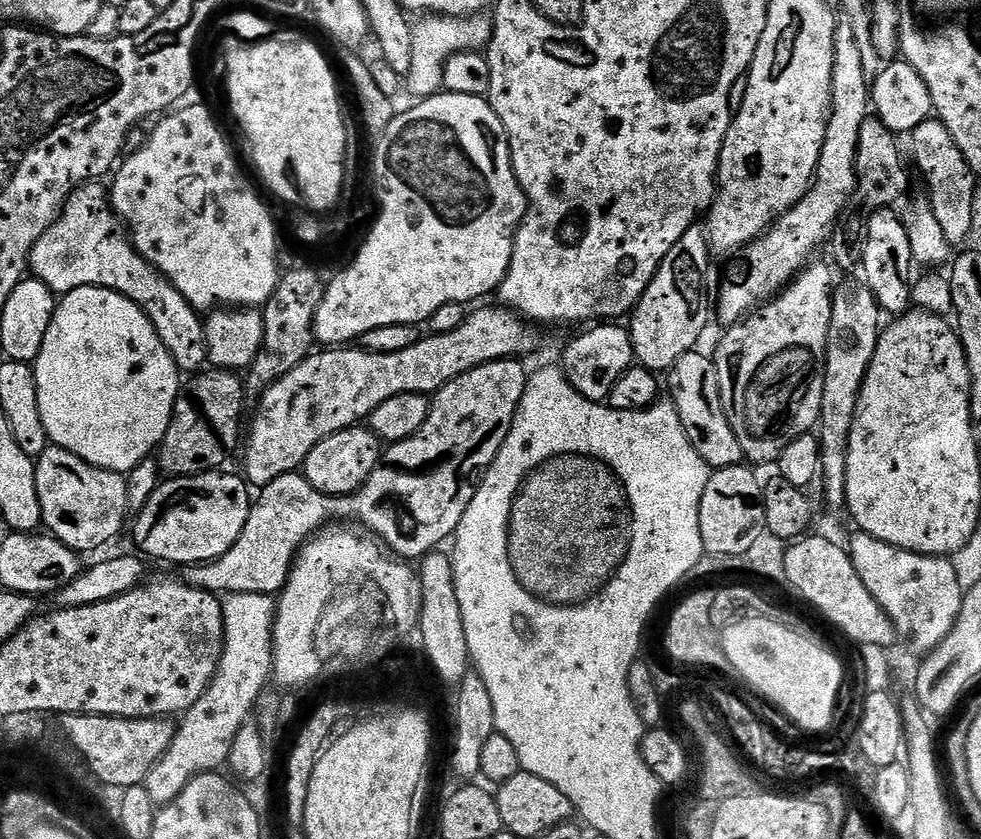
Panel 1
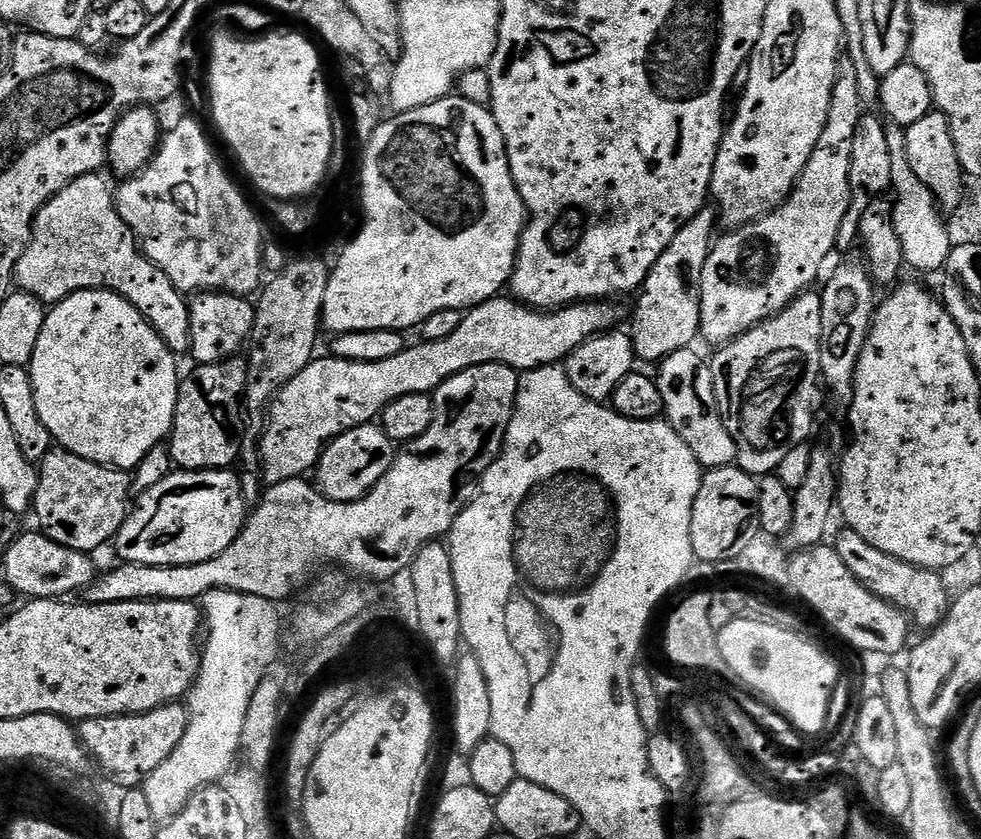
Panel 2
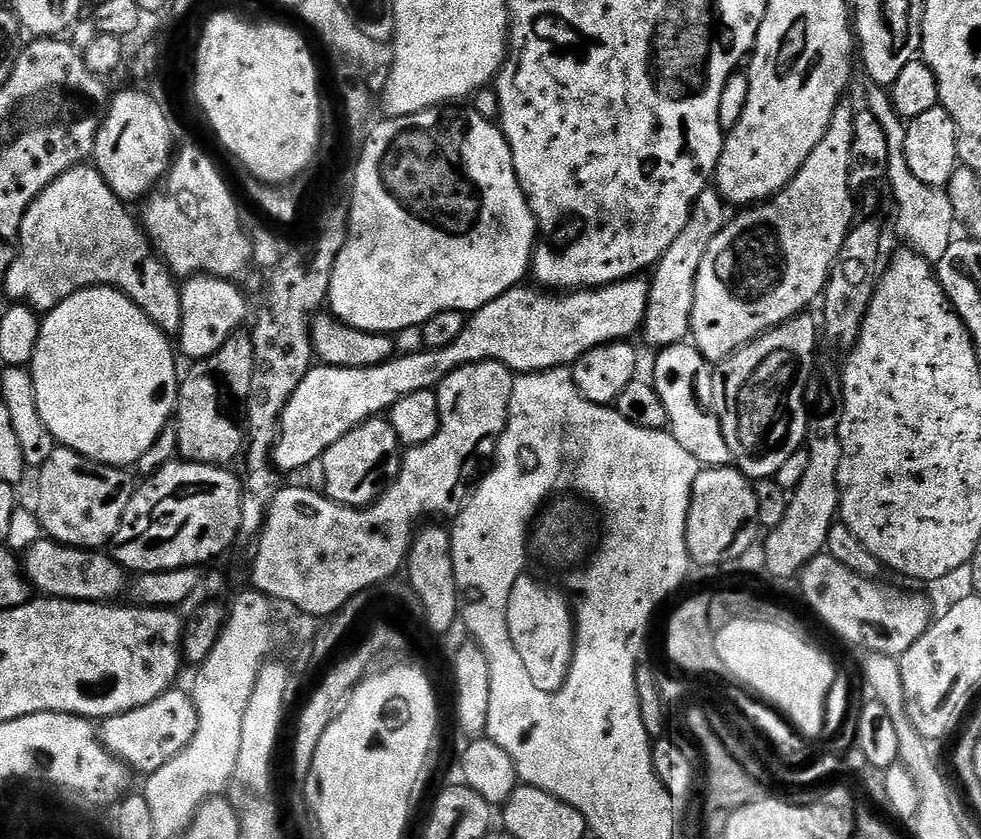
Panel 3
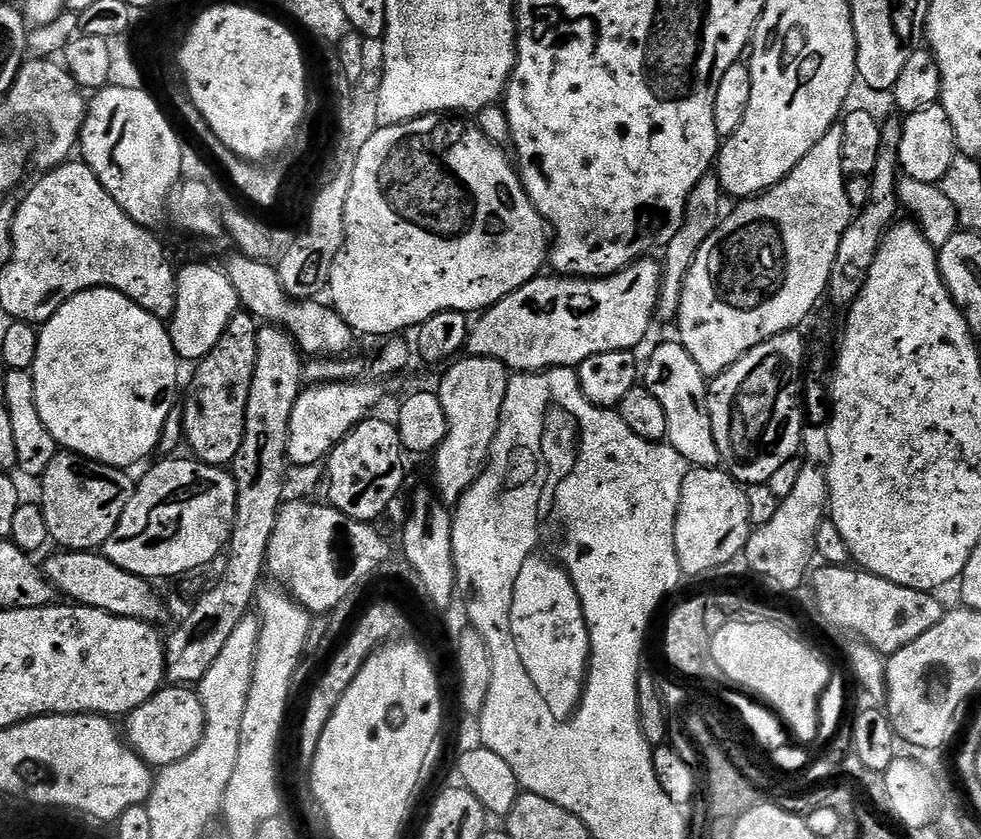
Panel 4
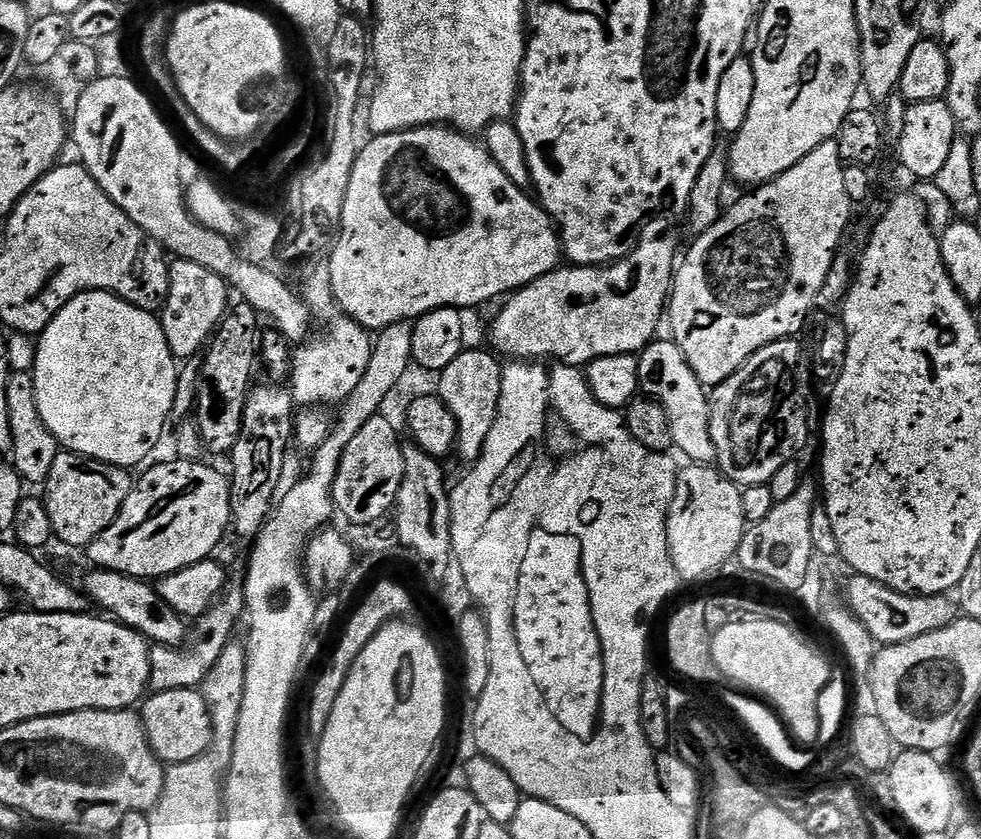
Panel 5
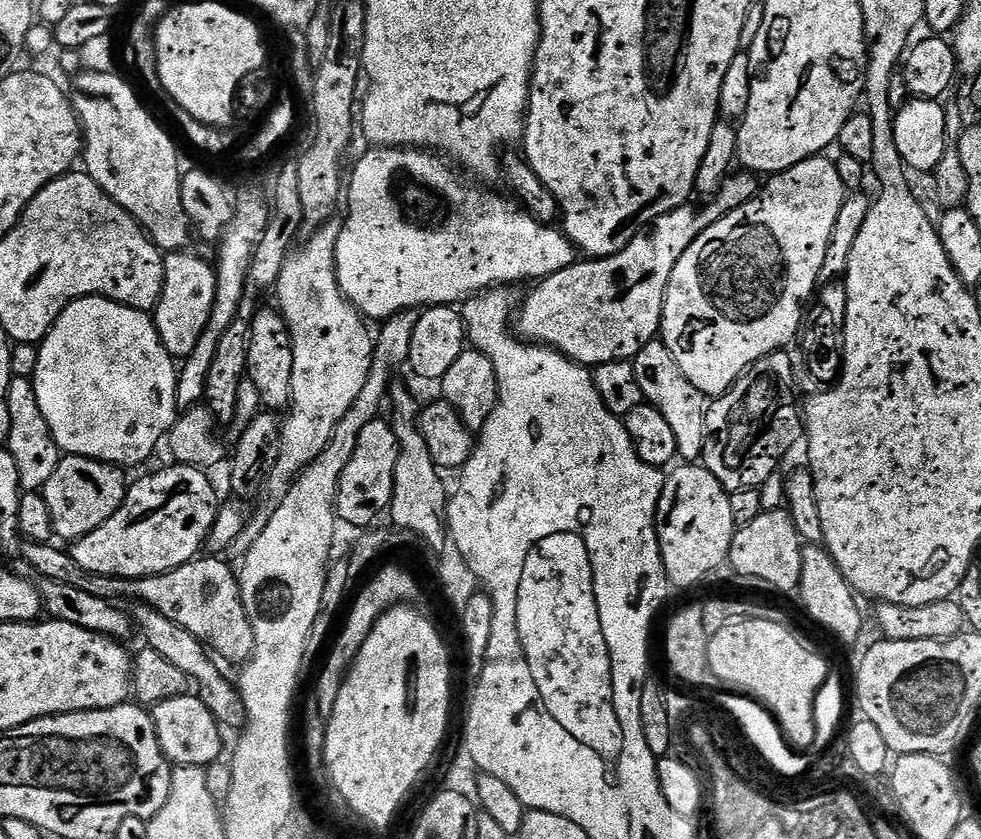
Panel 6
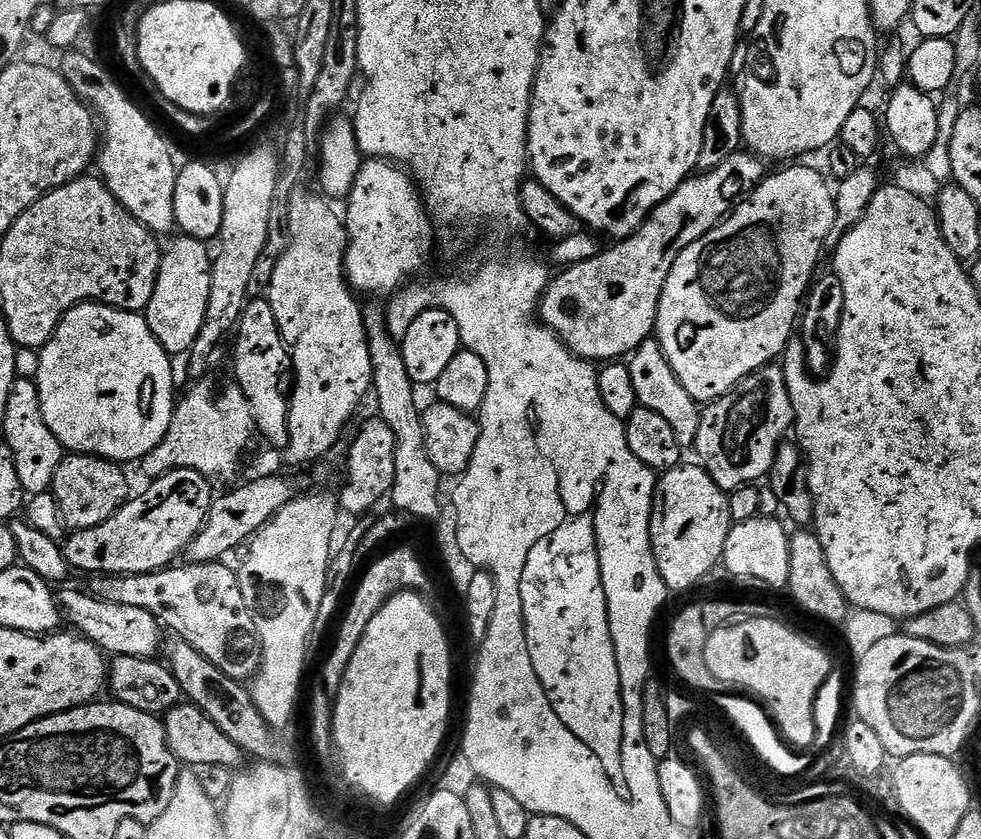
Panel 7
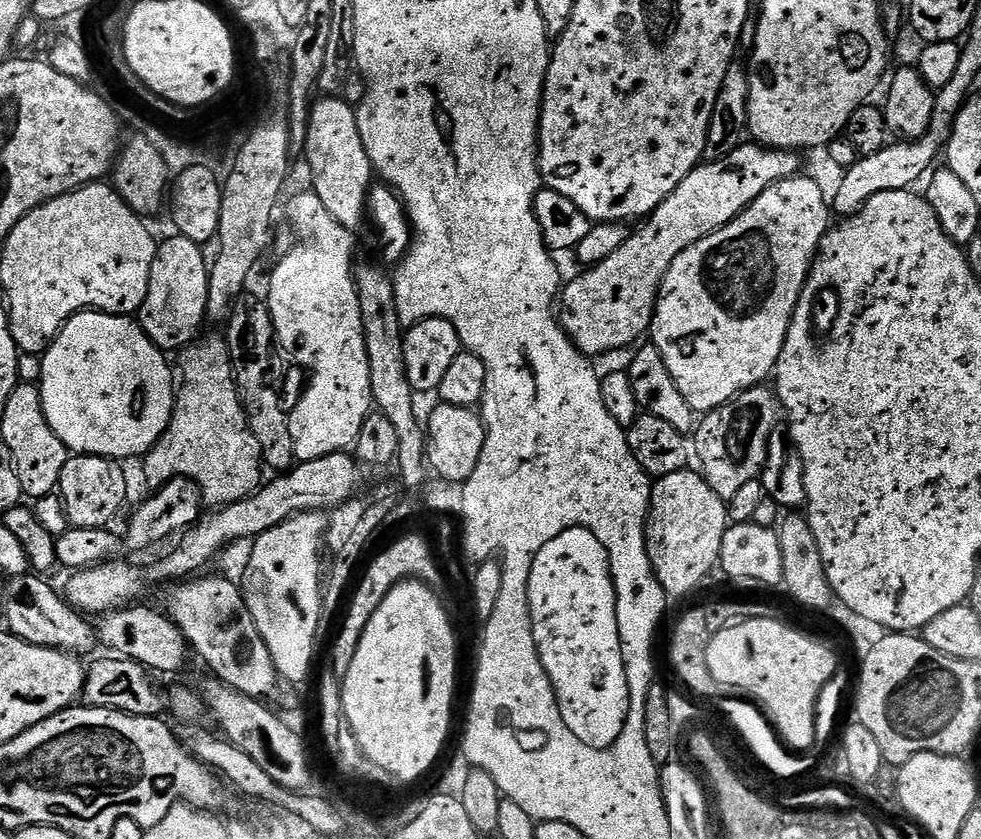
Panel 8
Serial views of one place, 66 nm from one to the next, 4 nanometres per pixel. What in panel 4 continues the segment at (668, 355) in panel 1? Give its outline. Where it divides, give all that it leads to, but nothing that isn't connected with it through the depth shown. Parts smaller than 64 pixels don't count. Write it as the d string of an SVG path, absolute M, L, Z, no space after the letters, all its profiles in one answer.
M715 174L703 176L698 182L698 186L694 186L694 190L686 202L682 226L678 230L678 234L674 234L674 238L670 238L670 242L663 249L660 297L656 303L655 319L657 321L675 321L679 317L682 292L688 271L698 254L698 250L702 250L702 242L706 242L706 238L710 238L710 234L714 234L714 230L718 230L721 220L724 219L726 215L724 200L726 201L724 187L720 184L719 176Z

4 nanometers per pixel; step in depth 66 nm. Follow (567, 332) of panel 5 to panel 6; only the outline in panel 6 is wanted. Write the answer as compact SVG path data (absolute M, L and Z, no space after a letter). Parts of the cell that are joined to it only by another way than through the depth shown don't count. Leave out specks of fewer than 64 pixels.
M747 170L733 171L720 183L716 195L705 203L708 205L701 212L695 212L691 203L683 204L681 208L670 210L659 216L657 220L653 220L647 230L638 233L618 254L581 259L566 270L558 270L558 274L539 281L533 287L536 289L529 294L528 301L521 308L519 305L518 315L514 320L515 331L525 341L557 349L569 360L575 360L576 363L585 366L595 366L615 360L632 360L648 343L657 339L660 319L664 313L666 286L670 282L670 274L678 258L686 254L690 245L711 224L752 199L754 195L752 180L754 180L753 173Z

